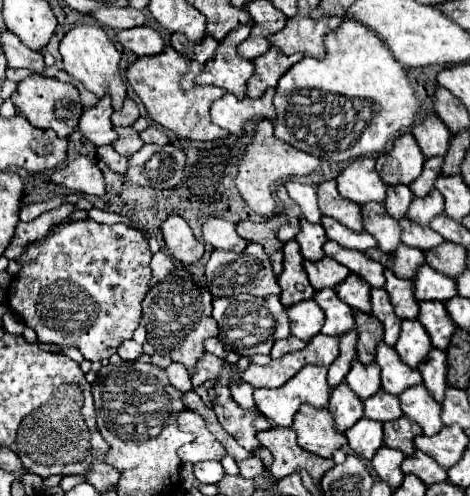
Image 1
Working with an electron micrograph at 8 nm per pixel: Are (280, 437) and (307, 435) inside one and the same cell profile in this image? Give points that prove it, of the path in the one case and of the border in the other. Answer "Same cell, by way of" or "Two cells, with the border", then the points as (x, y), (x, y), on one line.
Two cells, with the border (291, 427), (297, 436), (299, 447), (316, 456), (332, 459)

